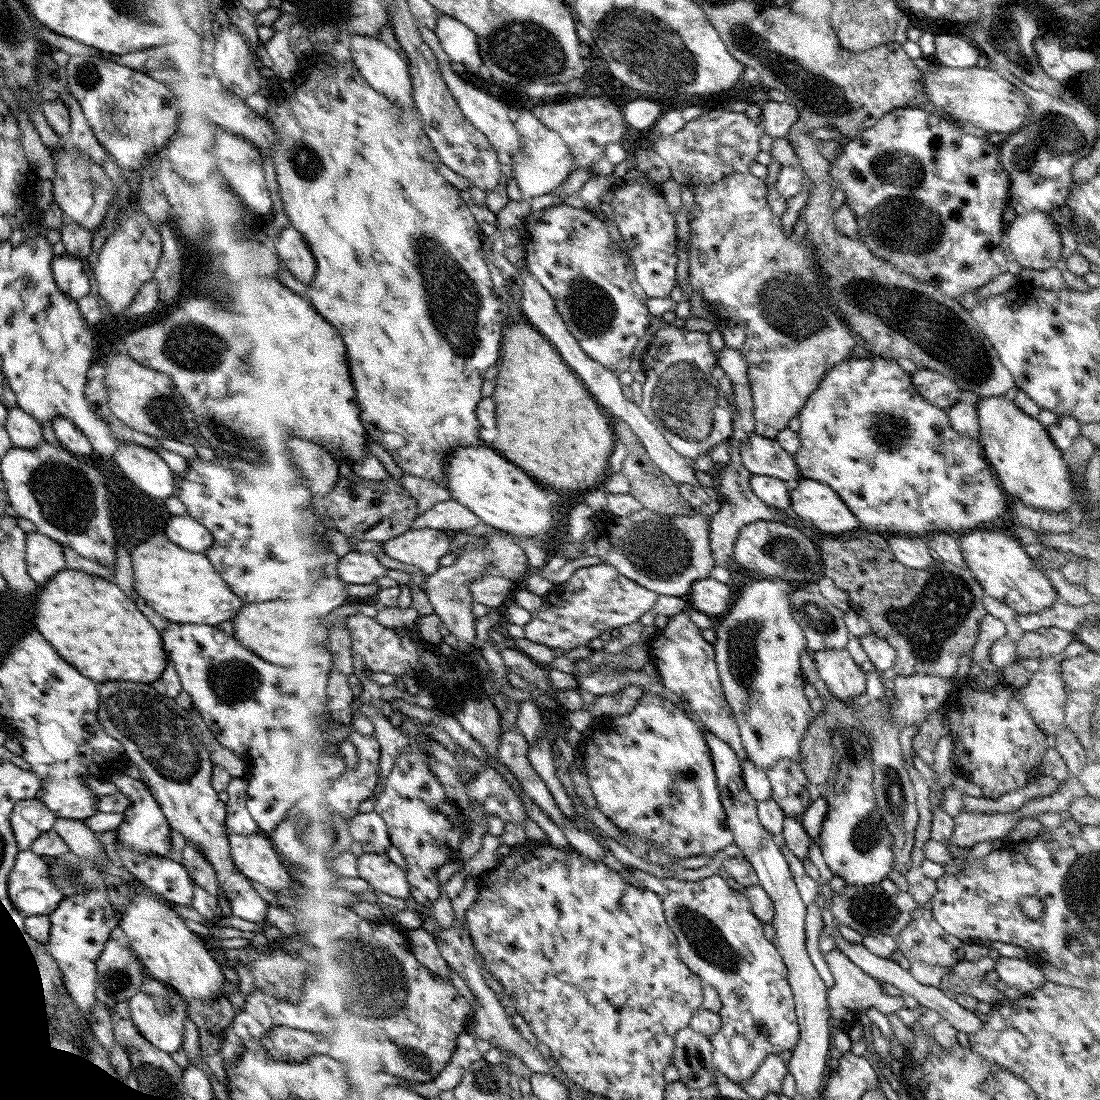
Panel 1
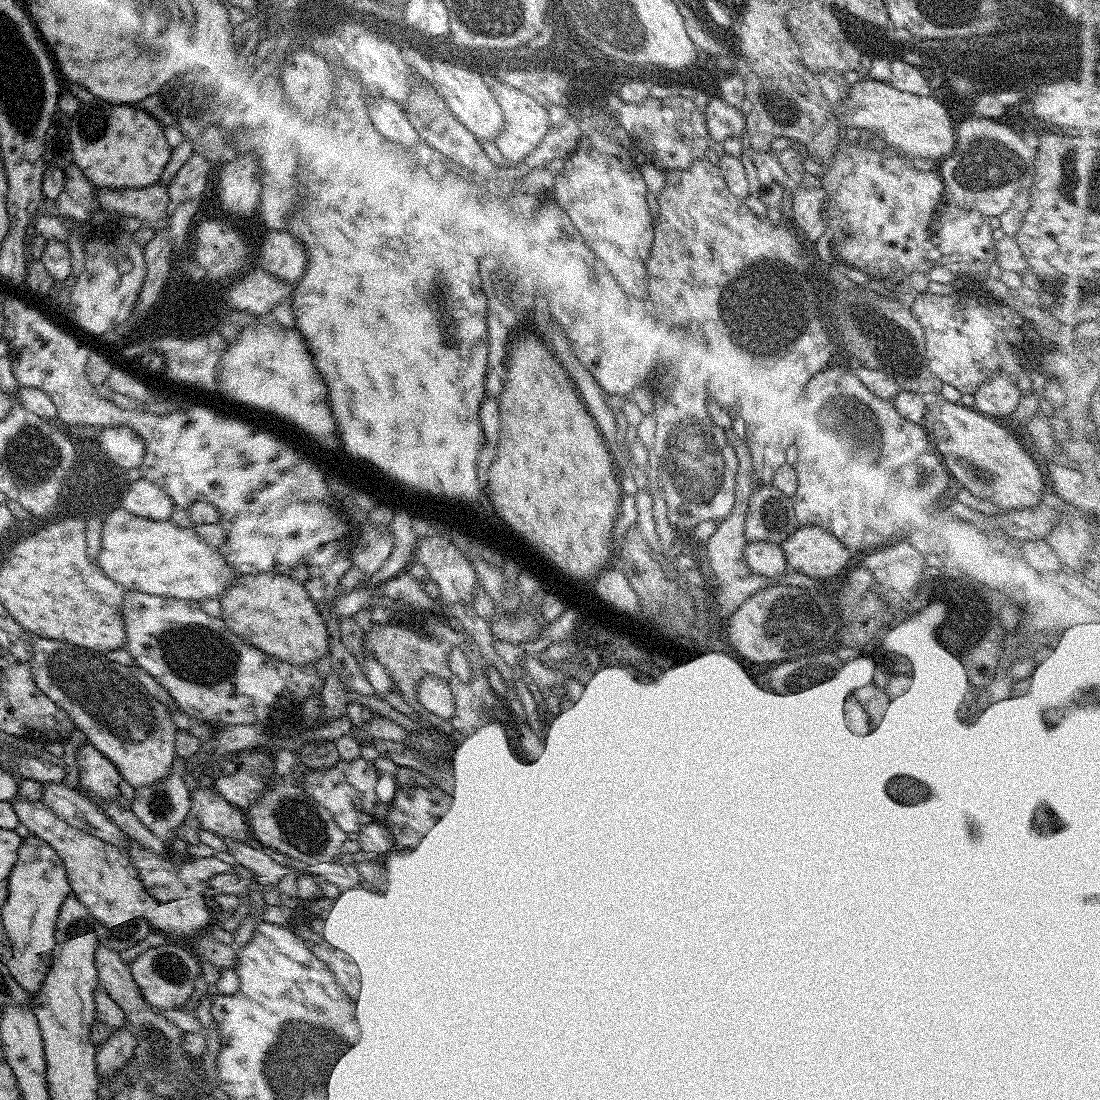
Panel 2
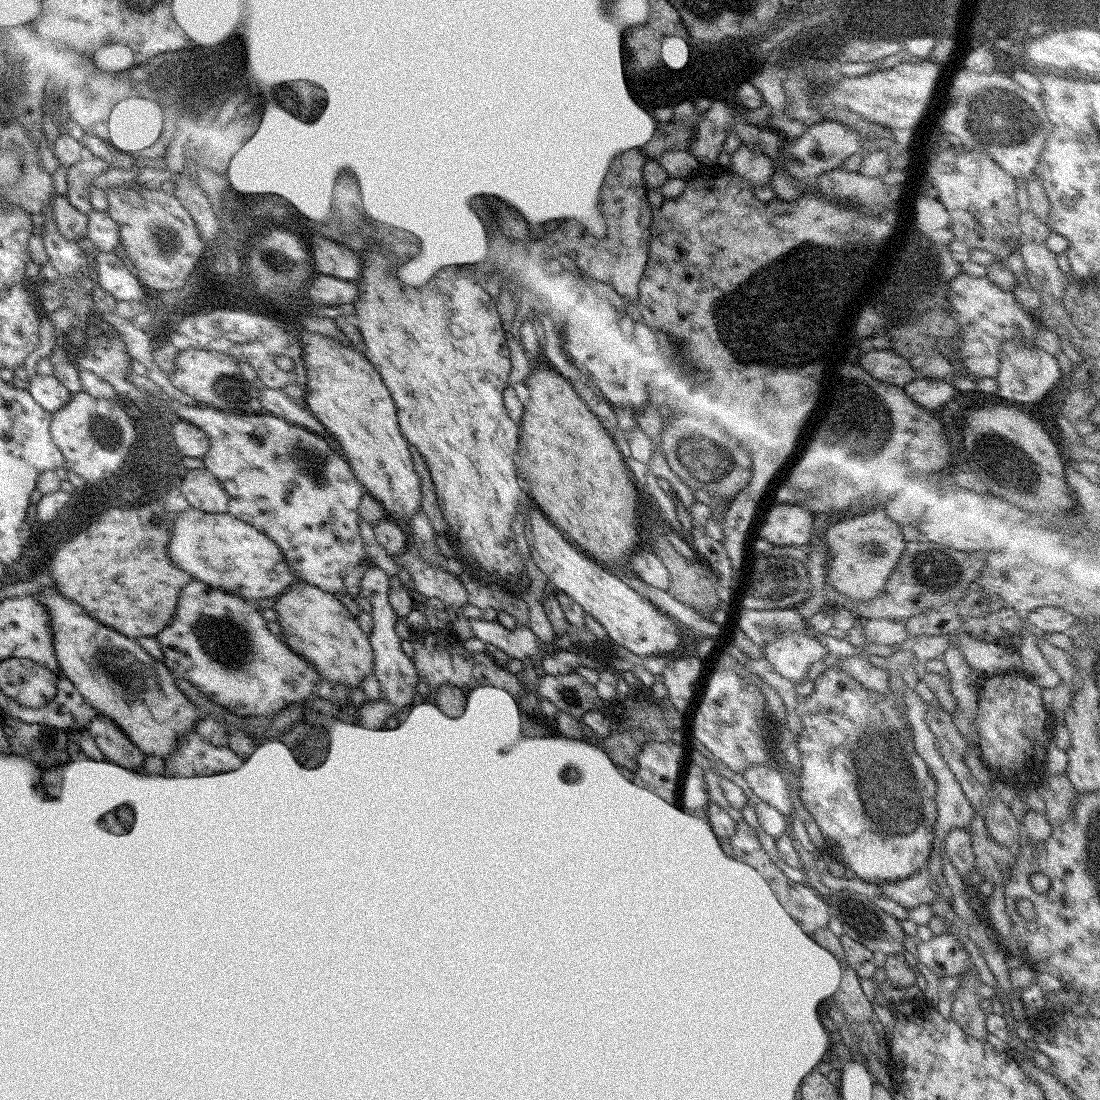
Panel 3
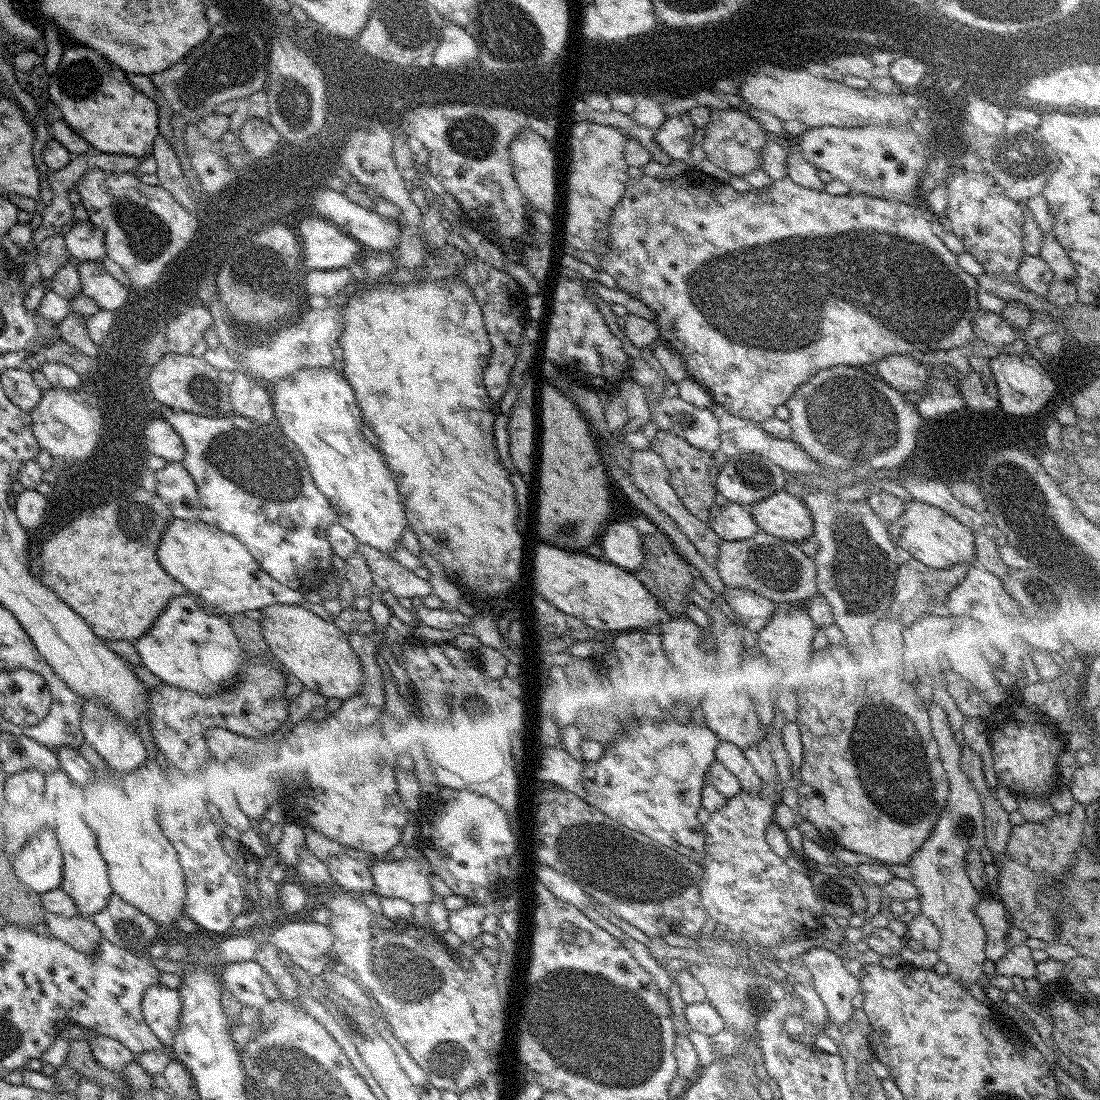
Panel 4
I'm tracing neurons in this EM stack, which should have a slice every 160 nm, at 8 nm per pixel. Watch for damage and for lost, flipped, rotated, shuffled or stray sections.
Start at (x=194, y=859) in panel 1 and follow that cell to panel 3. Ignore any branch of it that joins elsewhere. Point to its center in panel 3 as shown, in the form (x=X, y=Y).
(x=188, y=770)

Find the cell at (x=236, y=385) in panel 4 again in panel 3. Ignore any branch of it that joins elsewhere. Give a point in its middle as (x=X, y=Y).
(x=275, y=402)

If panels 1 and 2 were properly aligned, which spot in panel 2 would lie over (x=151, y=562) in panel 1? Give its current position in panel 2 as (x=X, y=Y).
(x=111, y=534)

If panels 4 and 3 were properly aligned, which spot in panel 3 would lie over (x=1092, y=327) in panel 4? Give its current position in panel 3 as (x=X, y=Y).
(x=1087, y=301)

